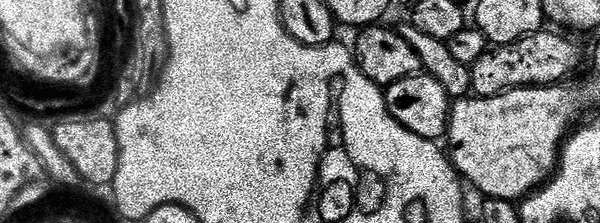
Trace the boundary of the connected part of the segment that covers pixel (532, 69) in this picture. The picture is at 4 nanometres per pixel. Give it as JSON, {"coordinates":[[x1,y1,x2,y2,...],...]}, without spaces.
{"coordinates":[[541,30,522,38,516,44,489,47,470,67,472,92,477,96,497,96,515,88,546,88,567,81,580,64,580,48,559,31]]}

